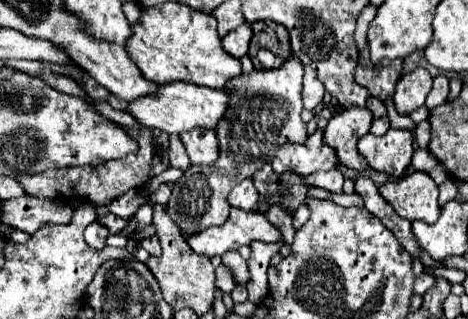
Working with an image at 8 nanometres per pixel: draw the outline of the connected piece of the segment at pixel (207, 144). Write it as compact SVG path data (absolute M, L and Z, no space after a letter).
M192 129L188 133L182 133L180 139L186 145L192 165L214 165L216 157L220 157L216 131Z

